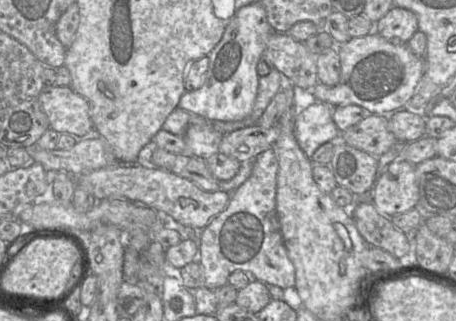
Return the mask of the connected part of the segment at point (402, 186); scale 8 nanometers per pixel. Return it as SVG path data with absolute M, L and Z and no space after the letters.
M395 159L374 182L371 202L382 214L392 217L416 208L418 198L416 165Z

